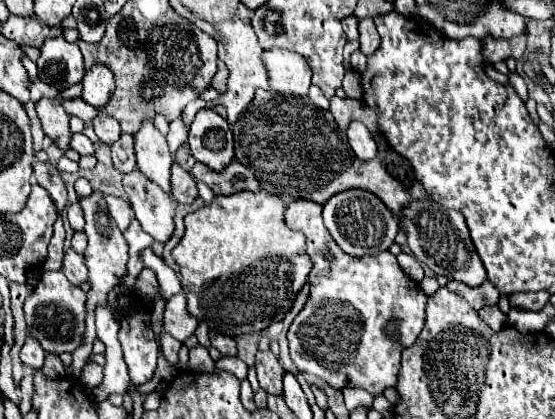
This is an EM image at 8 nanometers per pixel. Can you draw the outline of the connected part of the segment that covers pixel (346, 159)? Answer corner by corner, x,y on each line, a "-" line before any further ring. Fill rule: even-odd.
257,89
253,103
233,125
235,159
249,167
261,189
277,193
287,205
297,199
325,203
347,189
365,189
377,195
393,215
411,199
407,189
393,179
379,159
361,161
353,155
345,131
341,131
331,111
319,109
309,97
277,95
275,91

